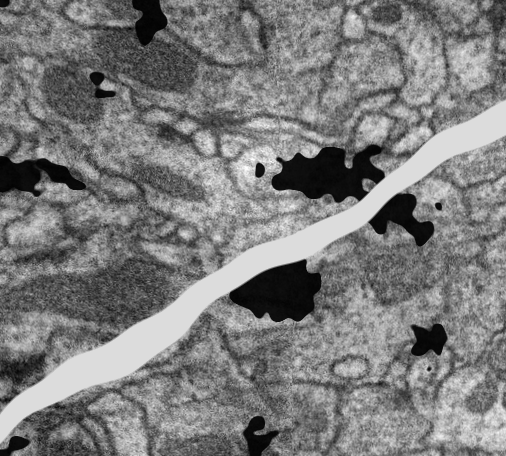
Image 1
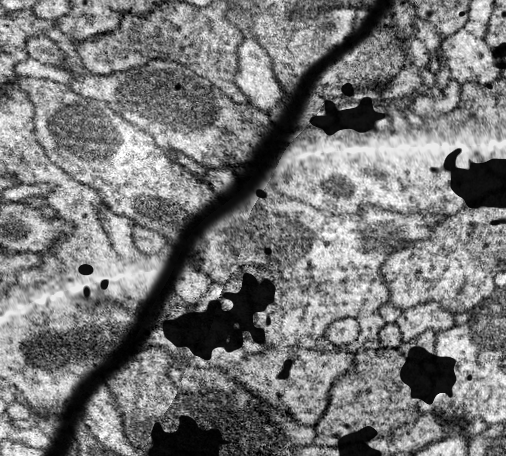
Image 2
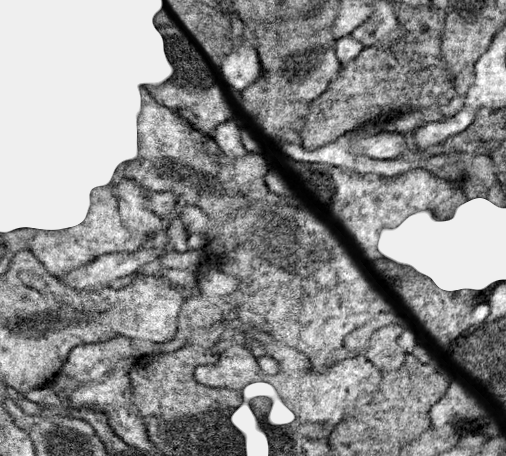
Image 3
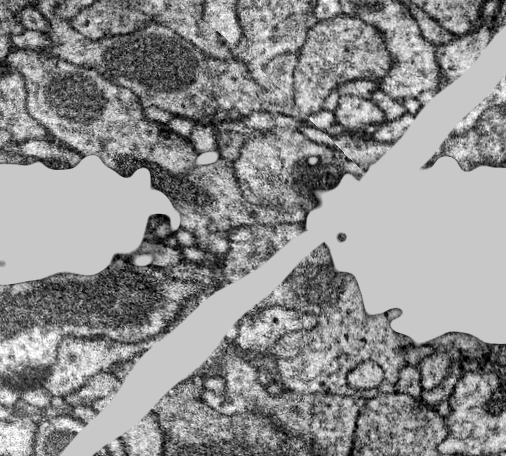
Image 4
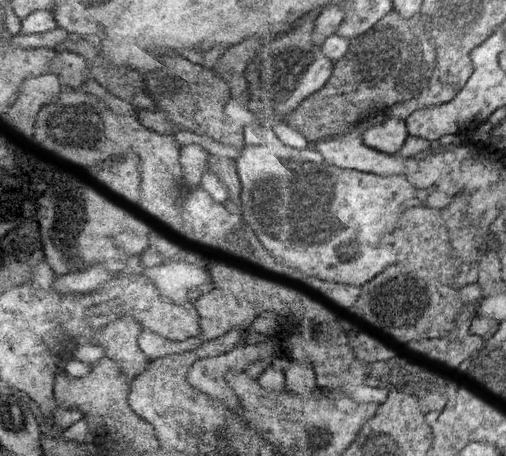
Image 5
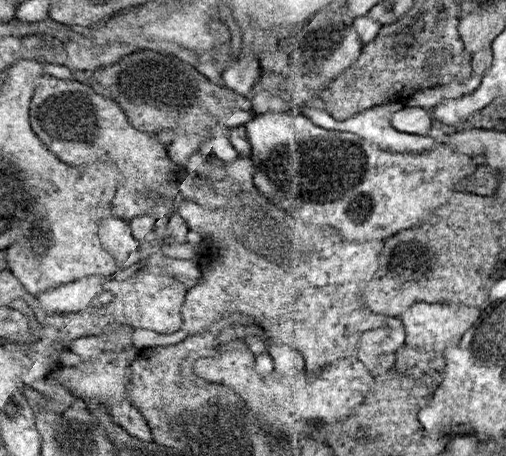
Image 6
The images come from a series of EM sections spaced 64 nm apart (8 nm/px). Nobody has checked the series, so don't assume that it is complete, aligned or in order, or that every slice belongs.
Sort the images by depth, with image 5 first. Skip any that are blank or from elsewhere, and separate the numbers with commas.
5, 6, 3, 2, 4, 1

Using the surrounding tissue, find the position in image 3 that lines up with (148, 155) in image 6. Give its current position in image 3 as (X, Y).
(173, 129)

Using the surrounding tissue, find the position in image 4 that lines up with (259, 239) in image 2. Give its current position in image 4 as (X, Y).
(288, 286)

